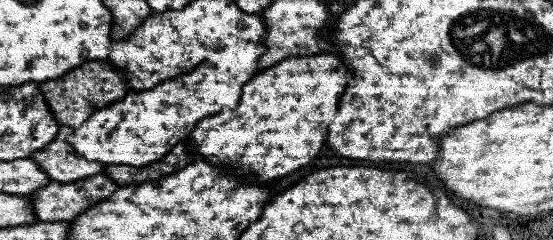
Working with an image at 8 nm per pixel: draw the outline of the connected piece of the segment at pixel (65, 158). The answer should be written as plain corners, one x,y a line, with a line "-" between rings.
60,126
56,138
46,148
32,154
38,166
56,182
76,182
100,174
104,170
104,164
88,162
86,158
74,152
74,148
68,142
68,136
72,132
74,130
68,126

